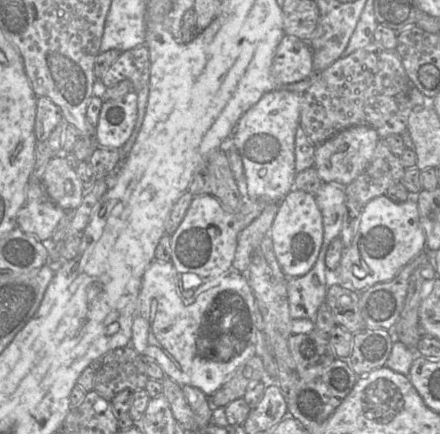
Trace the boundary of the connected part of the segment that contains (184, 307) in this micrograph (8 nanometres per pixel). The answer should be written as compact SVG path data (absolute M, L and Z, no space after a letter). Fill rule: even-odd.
M154 260L145 270L138 296L137 310L132 324L131 346L140 356L146 356L153 359L163 369L165 376L174 380L180 386L190 385L200 389L208 397L213 395L222 385L226 383L240 365L253 355L256 355L256 333L256 300L245 274L242 274L234 269L230 269L217 278L201 284L192 296L182 297L177 286L177 272L171 261L160 262ZM228 289L236 291L242 297L240 298L240 305L236 305L233 301L233 310L213 309L213 303L211 303L211 301L214 296Z

